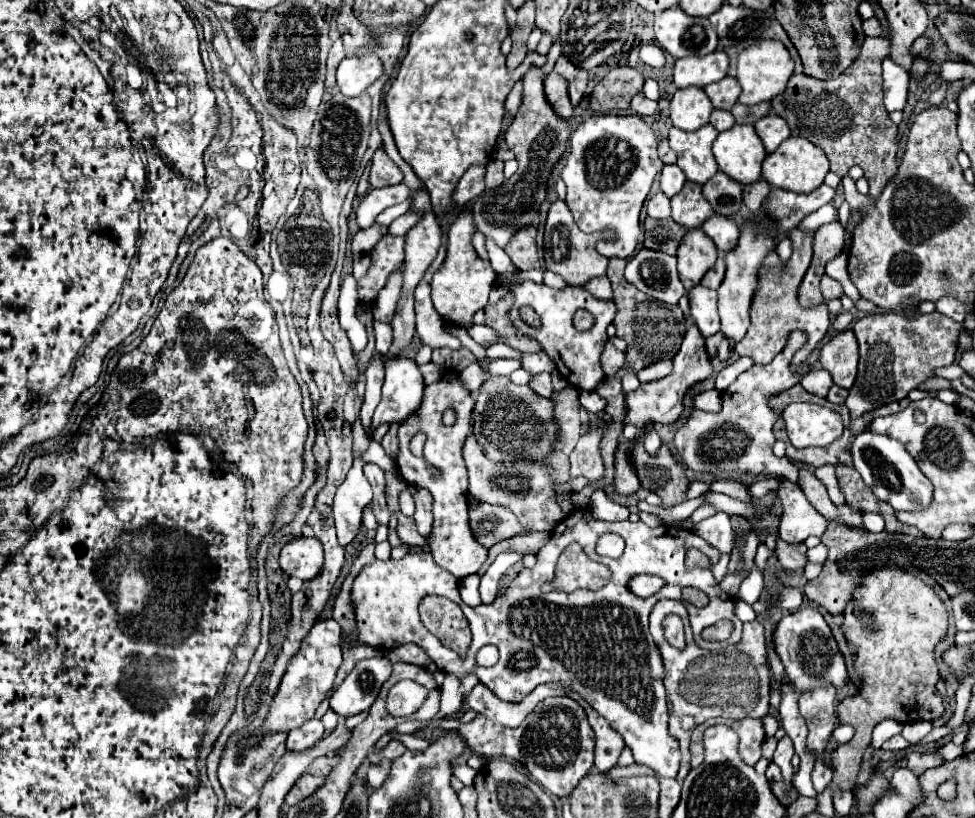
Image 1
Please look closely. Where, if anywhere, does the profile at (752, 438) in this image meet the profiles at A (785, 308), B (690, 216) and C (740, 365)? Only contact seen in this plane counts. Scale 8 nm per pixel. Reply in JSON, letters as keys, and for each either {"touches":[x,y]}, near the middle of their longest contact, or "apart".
{"A":{"touches":[785,346]},"B":"apart","C":{"touches":[736,378]}}

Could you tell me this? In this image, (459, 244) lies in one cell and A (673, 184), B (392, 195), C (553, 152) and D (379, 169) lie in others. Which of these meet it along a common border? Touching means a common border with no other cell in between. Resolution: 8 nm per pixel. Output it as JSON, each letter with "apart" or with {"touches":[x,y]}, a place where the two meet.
{"A":"apart","B":"apart","C":{"touches":[473,220]},"D":"apart"}

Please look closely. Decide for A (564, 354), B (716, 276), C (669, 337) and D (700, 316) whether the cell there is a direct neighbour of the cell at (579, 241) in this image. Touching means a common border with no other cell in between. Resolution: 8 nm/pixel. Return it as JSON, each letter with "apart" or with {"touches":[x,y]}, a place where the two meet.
{"A":{"touches":[575,285]},"B":"apart","C":{"touches":[607,266]},"D":"apart"}

